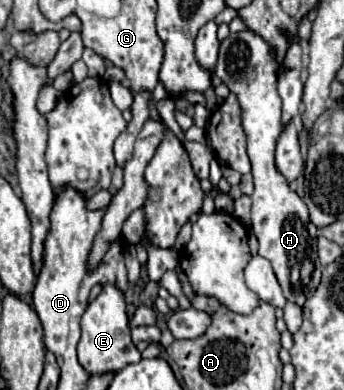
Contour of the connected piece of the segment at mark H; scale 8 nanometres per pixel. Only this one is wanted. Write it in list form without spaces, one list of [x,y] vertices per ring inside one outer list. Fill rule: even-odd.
[[[240,31],[240,33],[230,33],[222,45],[220,45],[220,55],[218,55],[218,63],[216,63],[216,75],[222,79],[224,85],[228,85],[228,89],[232,93],[238,95],[240,107],[242,107],[242,125],[248,137],[248,157],[252,161],[252,175],[254,175],[254,193],[252,193],[252,231],[258,237],[260,243],[260,255],[266,257],[272,267],[274,273],[278,277],[278,283],[284,291],[284,297],[300,307],[304,307],[304,303],[312,297],[314,293],[314,265],[318,263],[318,255],[316,255],[316,225],[310,223],[308,219],[308,209],[304,205],[304,201],[290,191],[286,179],[278,173],[276,165],[274,165],[274,149],[276,149],[276,139],[280,137],[282,125],[280,125],[280,111],[282,111],[282,101],[278,99],[278,91],[276,91],[276,69],[278,65],[274,63],[272,51],[268,47],[268,43],[264,39],[260,39],[258,35],[254,35],[252,31]]]

